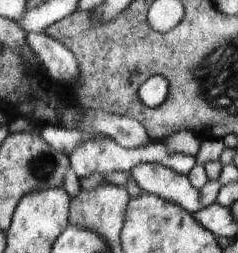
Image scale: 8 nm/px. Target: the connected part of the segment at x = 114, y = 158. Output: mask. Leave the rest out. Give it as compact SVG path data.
M97 134L96 138L90 138L90 140L82 140L78 144L78 148L68 156L71 163L74 174L78 177L78 180L85 177L89 177L92 173L101 173L105 176L118 170L124 170L124 172L138 166L138 164L154 163L161 164L162 166L171 168L178 174L190 174L190 170L196 166L196 158L194 155L186 156L186 154L178 154L178 152L170 152L162 141L152 142L149 140L145 146L138 146L134 149L126 149L118 145L116 140L112 140L110 136Z

